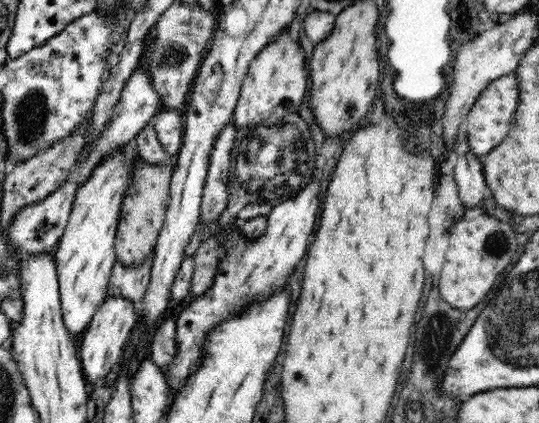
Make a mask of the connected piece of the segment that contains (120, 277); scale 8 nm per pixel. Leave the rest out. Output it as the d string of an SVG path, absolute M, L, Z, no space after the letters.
M152 252L140 266L124 266L119 260L114 262L114 266L109 278L105 298L121 296L126 300L138 303L142 300L150 282L151 268L153 263Z

